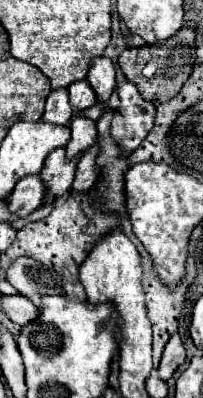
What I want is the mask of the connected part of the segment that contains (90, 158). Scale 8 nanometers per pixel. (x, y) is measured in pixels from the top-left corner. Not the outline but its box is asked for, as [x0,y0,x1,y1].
[73,142,101,190]

